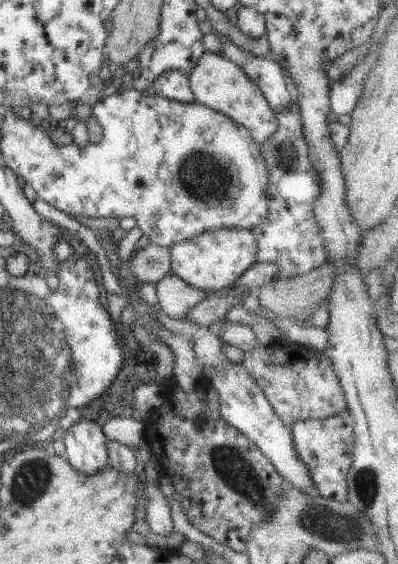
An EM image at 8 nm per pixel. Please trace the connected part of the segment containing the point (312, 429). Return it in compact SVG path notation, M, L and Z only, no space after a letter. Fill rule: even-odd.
M346 408L338 416L301 420L290 426L297 457L306 466L315 489L322 497L347 501L347 473L354 458L354 425L353 416Z

